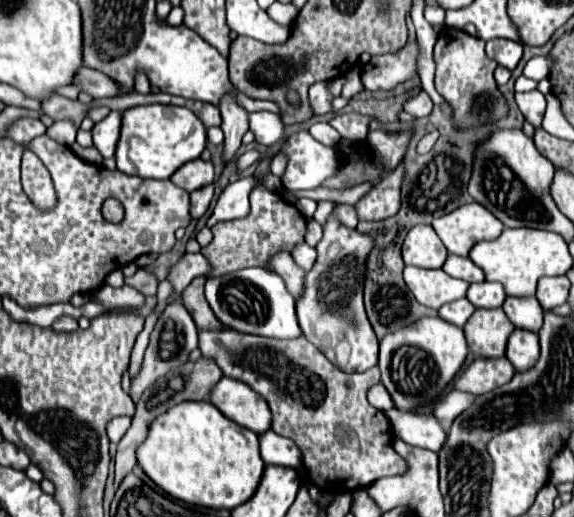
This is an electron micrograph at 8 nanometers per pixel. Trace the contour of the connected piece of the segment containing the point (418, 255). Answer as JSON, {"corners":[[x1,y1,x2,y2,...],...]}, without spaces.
{"corners":[[414,226,402,246,404,262,420,268,442,268,448,250,442,246,432,226]]}

